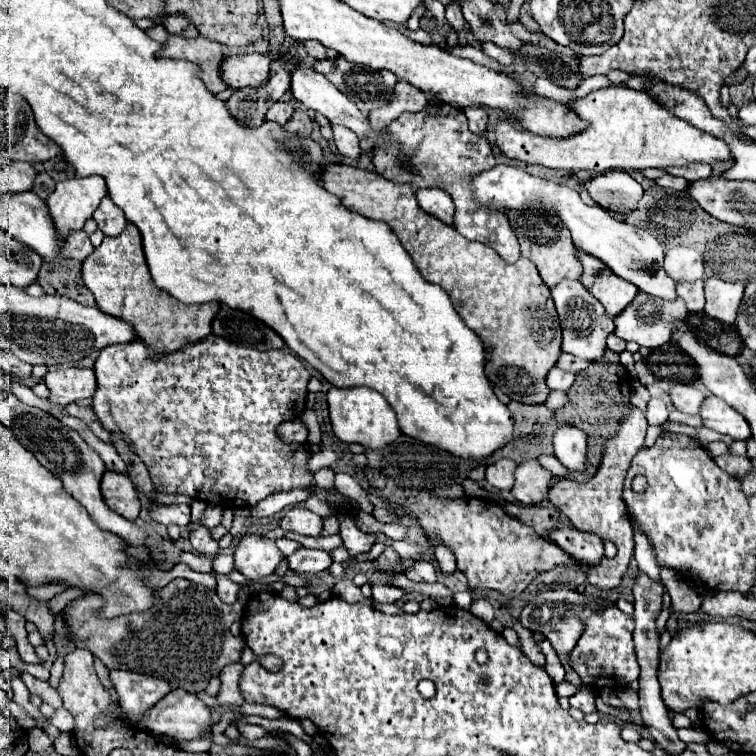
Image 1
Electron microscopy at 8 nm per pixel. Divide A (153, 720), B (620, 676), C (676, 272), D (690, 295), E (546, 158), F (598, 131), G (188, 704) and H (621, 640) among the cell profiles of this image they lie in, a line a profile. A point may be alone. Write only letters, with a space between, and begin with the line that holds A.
A G
B H
C
D
E F

